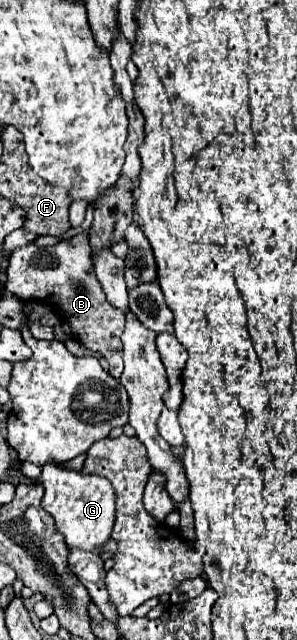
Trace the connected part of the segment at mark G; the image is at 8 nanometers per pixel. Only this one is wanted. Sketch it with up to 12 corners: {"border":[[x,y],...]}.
{"border":[[48,462],[42,506],[68,546],[110,540],[110,480]]}

